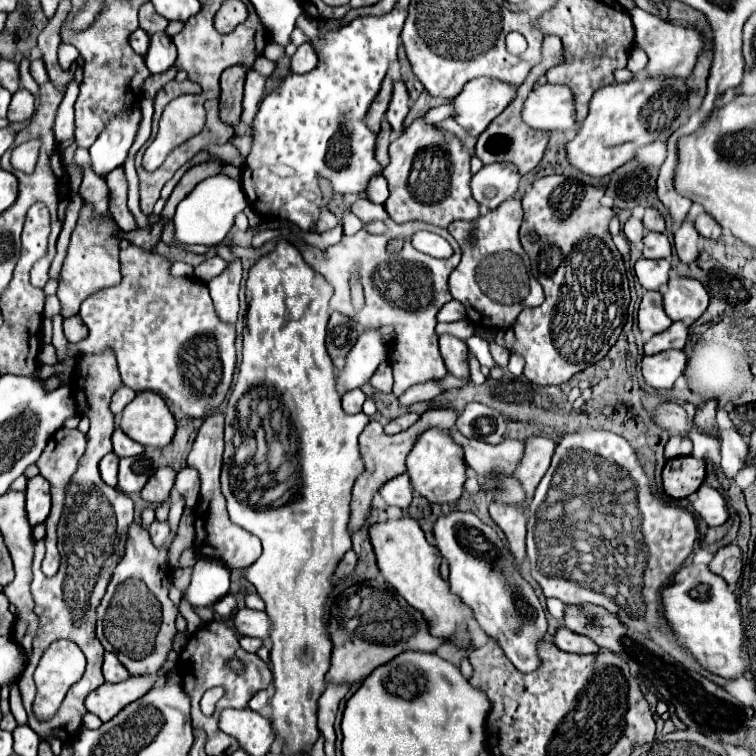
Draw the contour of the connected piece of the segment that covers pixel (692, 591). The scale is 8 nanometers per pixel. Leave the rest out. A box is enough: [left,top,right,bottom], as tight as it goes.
[662,564,750,678]

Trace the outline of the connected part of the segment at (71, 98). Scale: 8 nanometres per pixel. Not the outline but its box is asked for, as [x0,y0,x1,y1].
[54,78,78,150]

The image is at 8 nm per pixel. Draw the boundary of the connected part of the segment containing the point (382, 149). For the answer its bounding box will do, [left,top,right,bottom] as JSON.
[376,120,390,168]

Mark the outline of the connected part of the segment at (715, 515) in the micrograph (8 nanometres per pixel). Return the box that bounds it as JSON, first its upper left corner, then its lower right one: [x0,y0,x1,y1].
[696,484,728,526]

